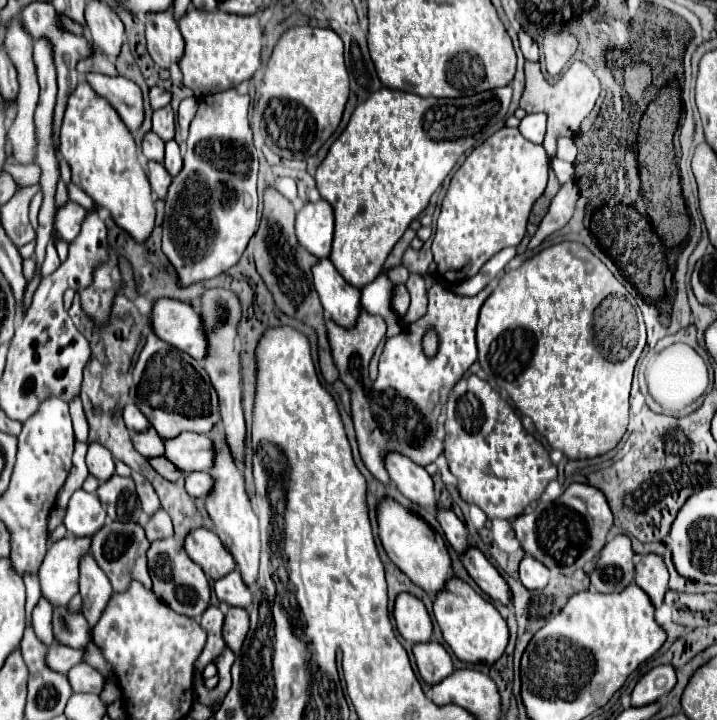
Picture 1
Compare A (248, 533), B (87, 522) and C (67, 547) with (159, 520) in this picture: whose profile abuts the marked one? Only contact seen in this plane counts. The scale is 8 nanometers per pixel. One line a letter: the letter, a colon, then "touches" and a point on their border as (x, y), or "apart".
A: apart
B: apart
C: apart

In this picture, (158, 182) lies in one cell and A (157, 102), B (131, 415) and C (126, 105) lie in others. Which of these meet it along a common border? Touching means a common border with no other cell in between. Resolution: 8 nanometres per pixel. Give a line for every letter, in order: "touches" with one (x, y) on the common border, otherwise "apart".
A: apart
B: apart
C: apart

